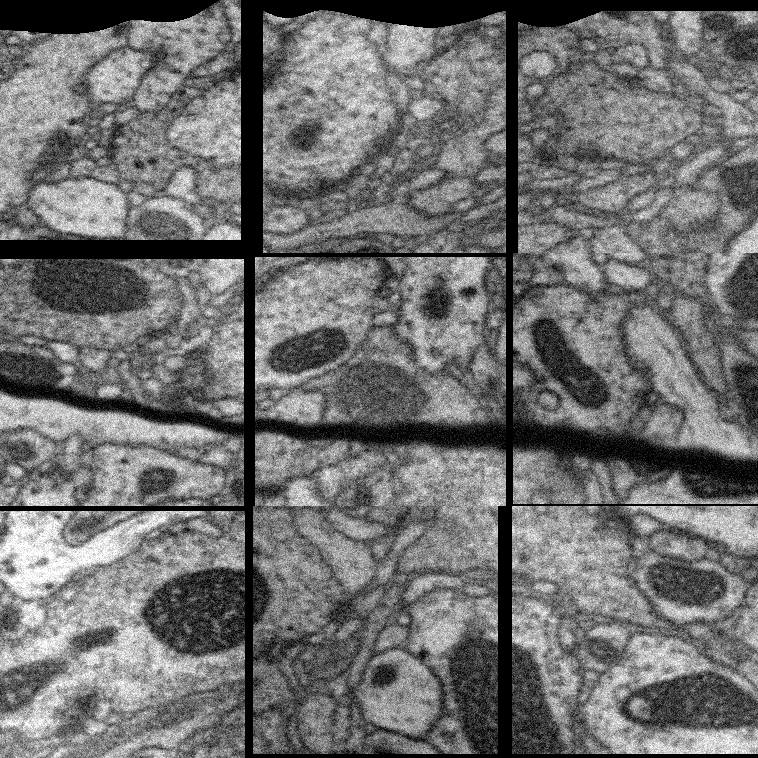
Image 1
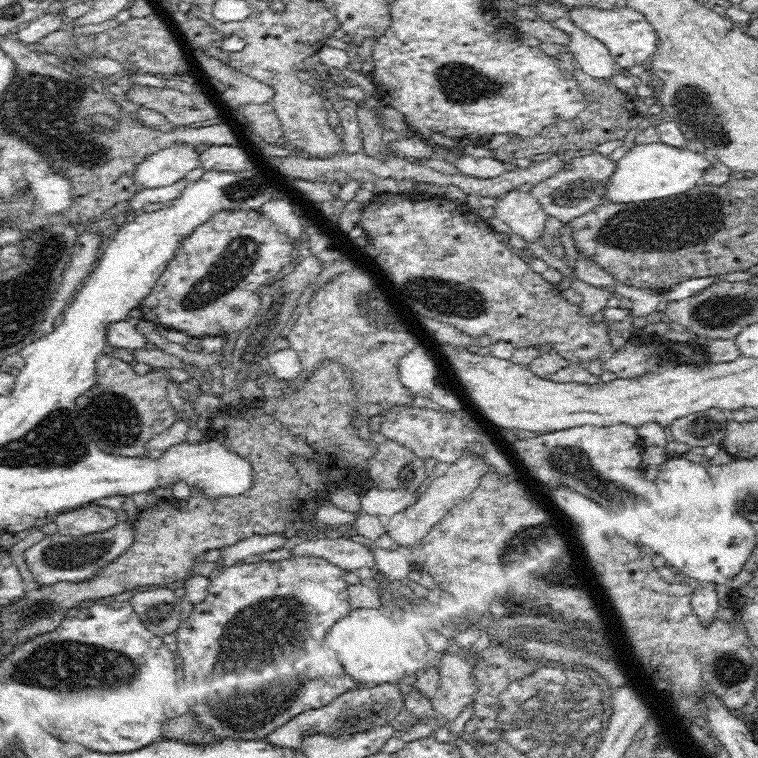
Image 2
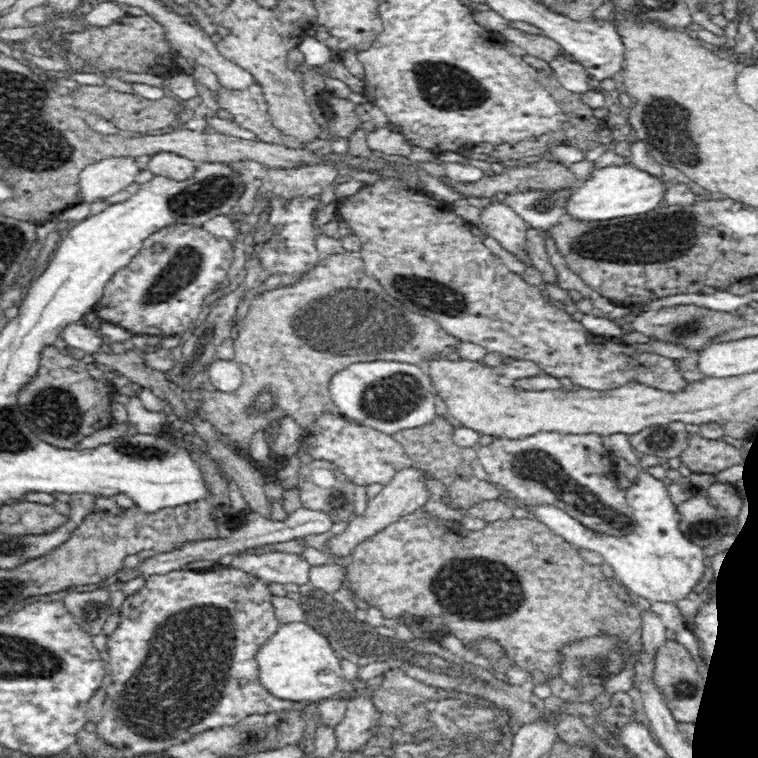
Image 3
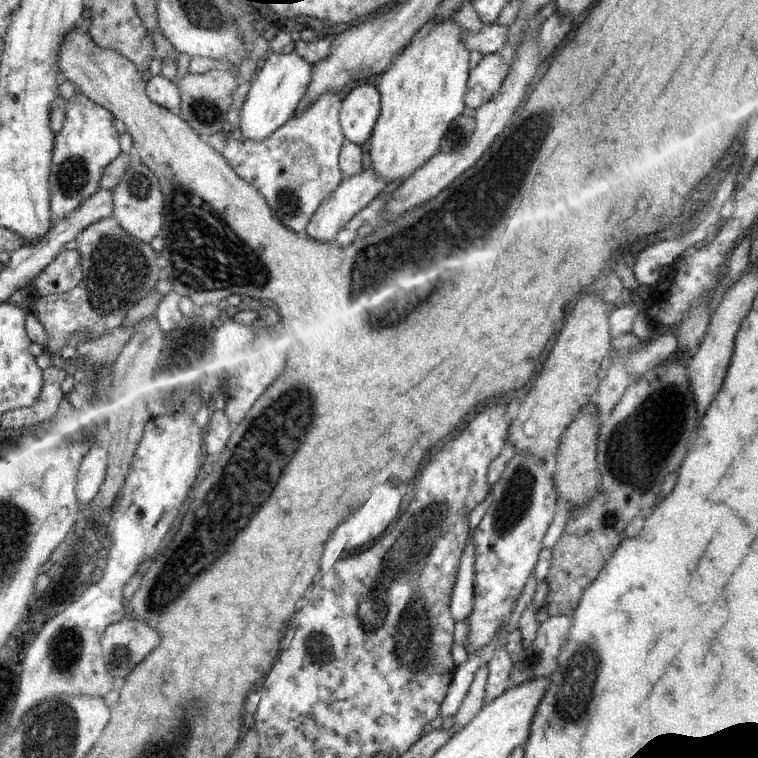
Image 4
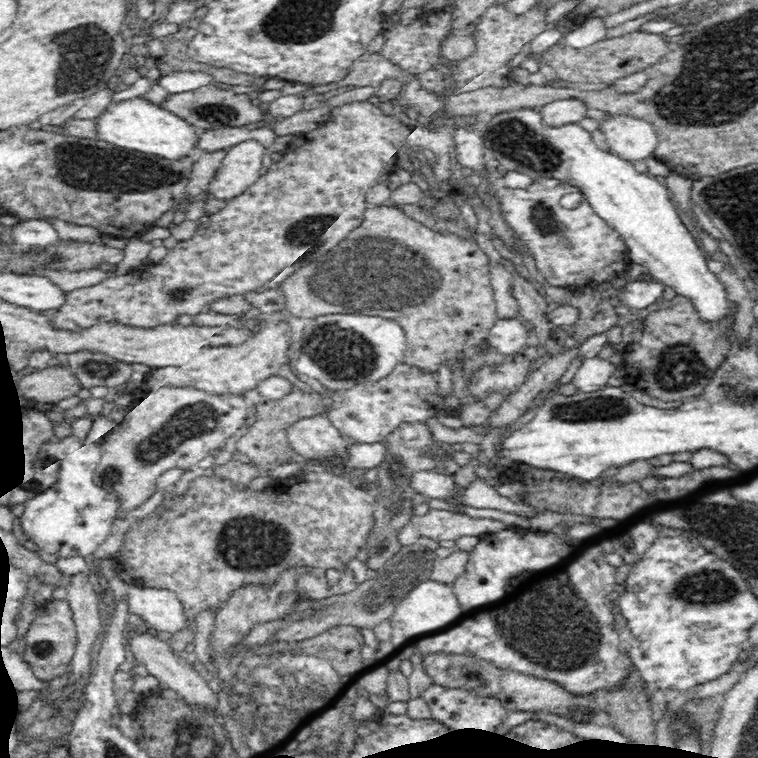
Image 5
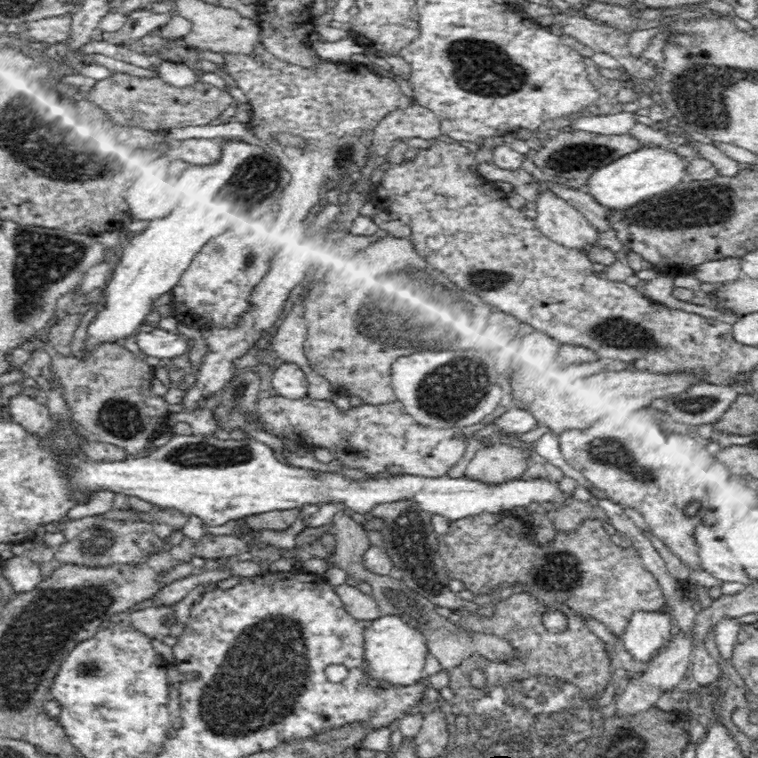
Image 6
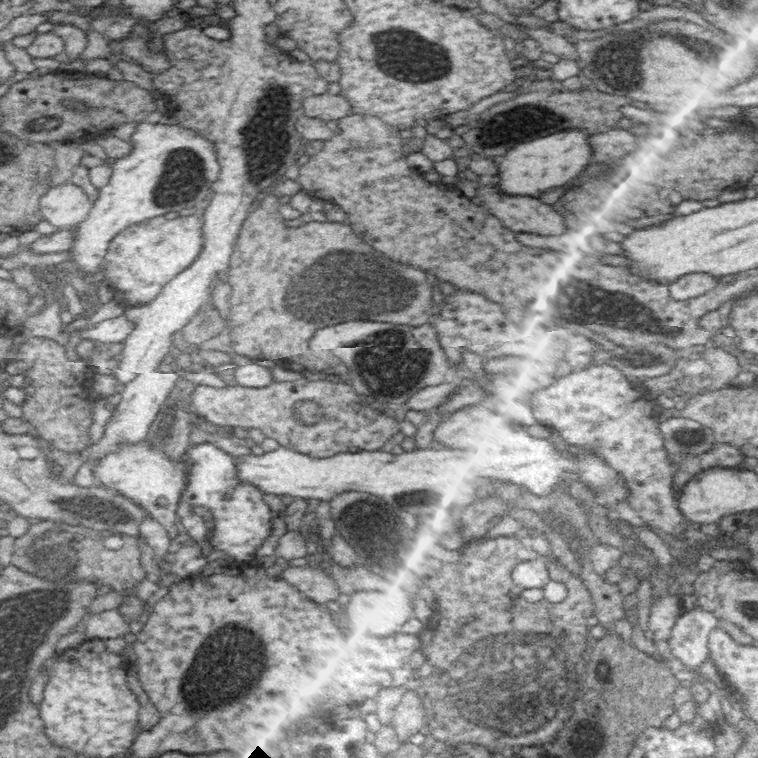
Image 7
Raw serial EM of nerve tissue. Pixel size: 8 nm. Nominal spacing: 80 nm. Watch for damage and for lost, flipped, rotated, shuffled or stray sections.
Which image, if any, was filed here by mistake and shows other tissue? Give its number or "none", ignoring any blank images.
4

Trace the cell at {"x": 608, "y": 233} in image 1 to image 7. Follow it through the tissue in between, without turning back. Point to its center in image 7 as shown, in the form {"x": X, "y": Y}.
{"x": 67, "y": 205}

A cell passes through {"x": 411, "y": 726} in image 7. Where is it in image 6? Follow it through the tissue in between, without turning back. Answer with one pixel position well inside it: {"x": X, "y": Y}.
{"x": 431, "y": 743}

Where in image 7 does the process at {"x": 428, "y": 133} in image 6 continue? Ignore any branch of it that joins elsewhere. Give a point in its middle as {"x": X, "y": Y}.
{"x": 325, "y": 107}

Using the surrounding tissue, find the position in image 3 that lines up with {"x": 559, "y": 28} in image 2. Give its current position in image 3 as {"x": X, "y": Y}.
{"x": 538, "y": 40}

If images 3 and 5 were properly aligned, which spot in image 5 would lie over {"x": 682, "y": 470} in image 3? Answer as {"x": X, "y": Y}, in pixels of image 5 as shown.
{"x": 71, "y": 402}

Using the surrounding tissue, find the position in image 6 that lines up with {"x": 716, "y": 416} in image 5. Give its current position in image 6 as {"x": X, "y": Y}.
{"x": 86, "y": 468}

